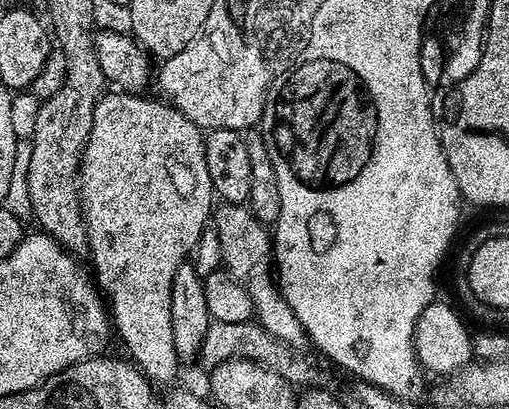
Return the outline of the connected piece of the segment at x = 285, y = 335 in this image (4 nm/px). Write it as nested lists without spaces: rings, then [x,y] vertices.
[[[219,204],[213,210],[213,228],[221,240],[223,266],[227,273],[235,277],[237,284],[249,292],[249,300],[253,300],[254,321],[270,336],[291,346],[295,352],[302,351],[302,346],[306,347],[309,339],[301,320],[297,320],[293,308],[289,308],[279,292],[279,283],[273,273],[273,238],[268,227],[253,217],[246,205]]]

